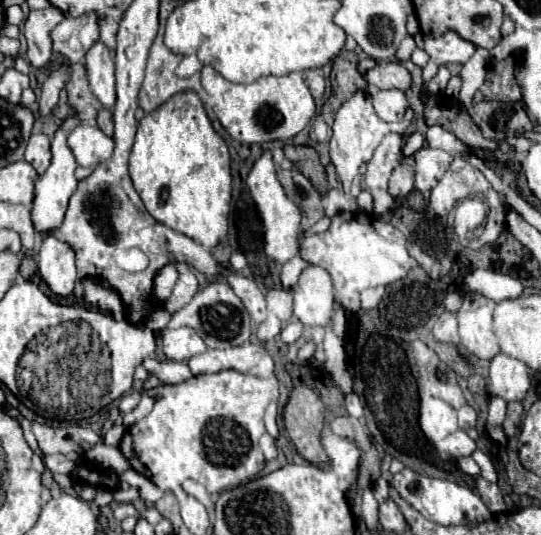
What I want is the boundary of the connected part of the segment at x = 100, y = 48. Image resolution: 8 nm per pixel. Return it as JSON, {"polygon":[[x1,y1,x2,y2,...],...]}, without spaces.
{"polygon":[[101,41,91,47,91,51,85,55,85,67,89,75,89,85,93,95,103,107,115,105,115,61,109,53,109,47]]}

